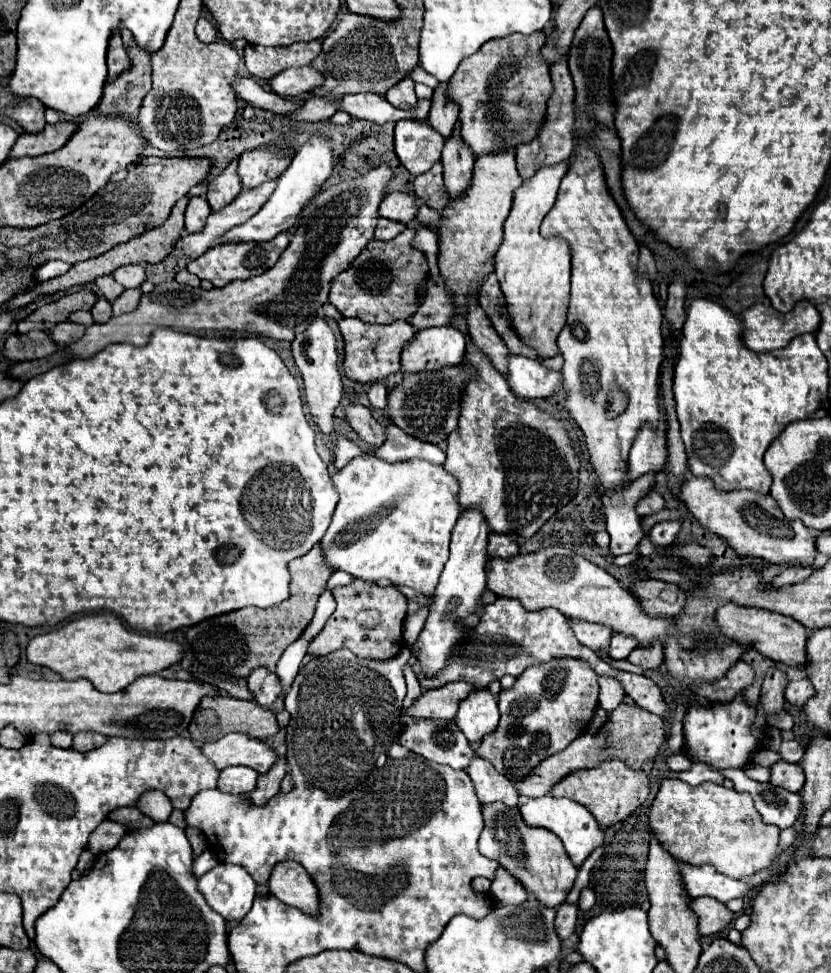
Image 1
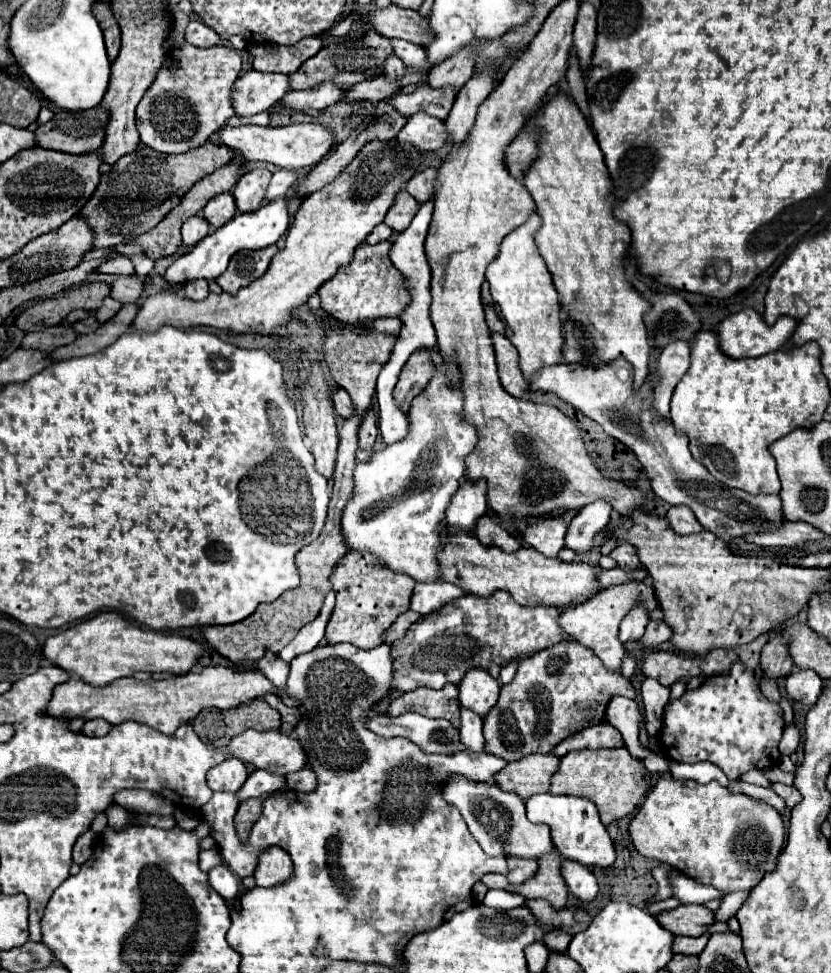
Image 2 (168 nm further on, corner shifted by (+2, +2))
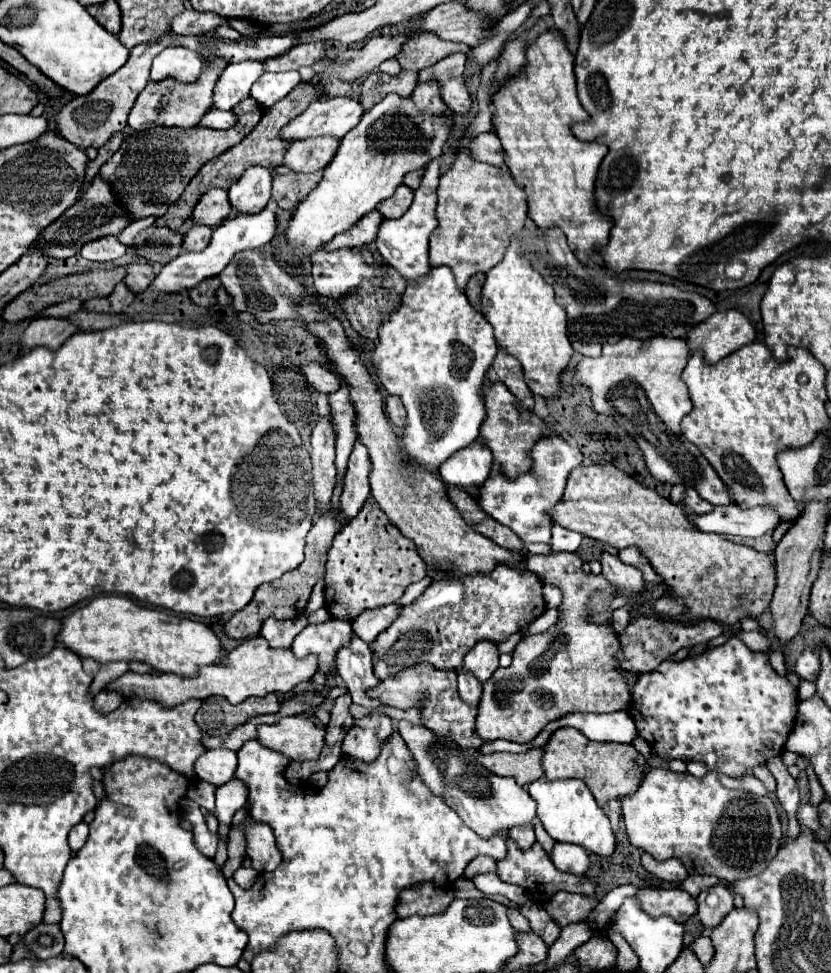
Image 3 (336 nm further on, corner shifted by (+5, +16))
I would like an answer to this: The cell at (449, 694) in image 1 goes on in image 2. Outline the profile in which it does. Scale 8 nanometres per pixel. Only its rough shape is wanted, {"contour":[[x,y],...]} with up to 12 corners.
{"contour":[[417,688],[395,698],[387,716],[417,712],[460,727],[459,688]]}

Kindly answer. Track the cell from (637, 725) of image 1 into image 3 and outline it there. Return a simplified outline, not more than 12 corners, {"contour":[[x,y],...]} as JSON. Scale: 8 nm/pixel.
{"contour":[[544,748],[476,754],[486,770],[520,786],[544,776]]}

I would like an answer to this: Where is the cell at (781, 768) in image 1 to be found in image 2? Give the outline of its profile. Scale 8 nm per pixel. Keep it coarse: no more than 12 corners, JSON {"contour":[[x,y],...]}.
{"contour":[[771,784],[771,788],[785,800],[791,810],[801,802],[795,786]]}

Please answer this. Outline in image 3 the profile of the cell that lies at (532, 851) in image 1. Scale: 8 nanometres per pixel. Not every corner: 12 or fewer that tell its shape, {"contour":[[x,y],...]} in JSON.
{"contour":[[398,722],[422,782],[490,838],[536,804],[470,750]]}

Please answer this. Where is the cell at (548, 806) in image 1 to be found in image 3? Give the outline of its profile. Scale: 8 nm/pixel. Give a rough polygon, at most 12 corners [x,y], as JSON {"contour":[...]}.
{"contour":[[582,780],[530,784],[556,842],[612,856],[614,832]]}

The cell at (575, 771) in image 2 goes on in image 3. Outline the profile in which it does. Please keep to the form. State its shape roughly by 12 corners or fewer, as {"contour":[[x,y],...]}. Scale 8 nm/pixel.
{"contour":[[560,728],[548,780],[580,778],[598,806],[636,792],[646,758],[632,744]]}

